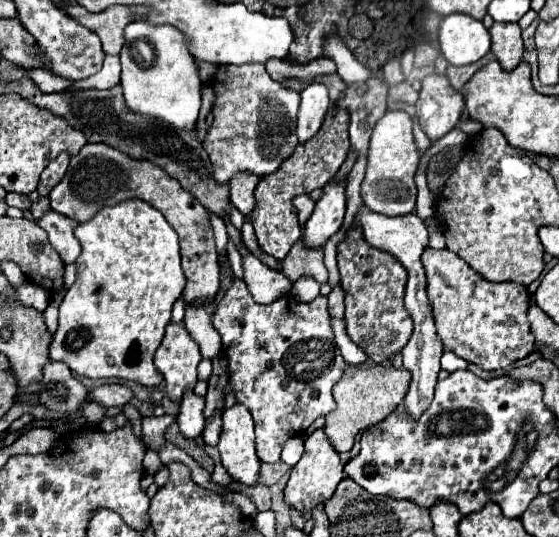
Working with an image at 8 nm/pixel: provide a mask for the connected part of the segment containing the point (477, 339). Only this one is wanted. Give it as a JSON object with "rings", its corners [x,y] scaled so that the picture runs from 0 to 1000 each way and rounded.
{"rings":[[[764,460],[753,486],[764,508],[764,549],[782,624],[796,654],[818,657],[832,672],[875,691],[907,691],[925,669],[957,654],[957,631],[946,620],[939,587],[950,561],[939,531],[871,523],[800,460]]]}

